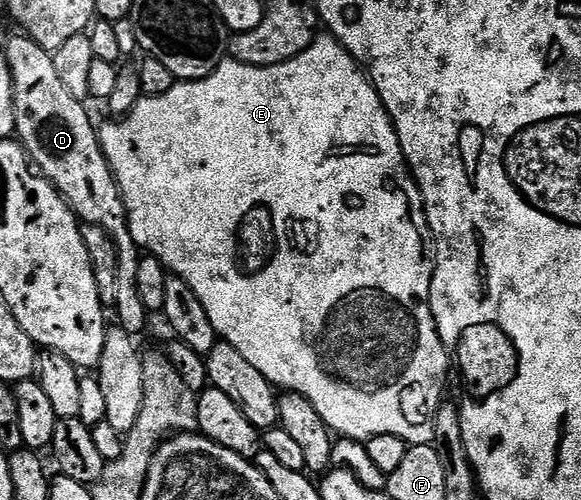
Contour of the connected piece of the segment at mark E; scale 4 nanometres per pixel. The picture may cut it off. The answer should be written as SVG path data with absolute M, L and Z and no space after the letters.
M319 36L306 48L303 53L288 59L283 65L273 65L272 67L252 67L239 61L229 59L220 62L216 71L199 81L183 81L174 84L169 91L159 97L143 96L141 101L136 103L136 107L131 113L125 114L124 119L110 119L106 126L98 129L98 139L102 142L102 150L110 164L110 170L114 172L115 179L118 180L118 189L122 193L122 198L126 204L126 218L132 231L132 239L138 244L139 250L145 251L149 256L160 259L160 263L165 265L167 270L173 276L184 279L192 291L204 303L204 311L208 311L208 319L212 319L212 327L218 333L219 338L236 347L264 379L268 379L270 384L282 391L299 393L324 419L324 423L339 438L349 439L351 441L367 442L376 435L396 435L404 439L410 445L429 445L434 439L434 416L438 413L439 405L443 404L442 388L446 385L446 372L452 365L452 357L446 348L446 344L440 339L436 319L432 315L430 306L430 288L434 278L436 268L435 258L432 256L432 249L426 246L426 237L428 241L428 226L426 223L426 210L422 207L422 193L418 189L417 183L414 182L414 174L409 165L407 165L398 132L394 129L394 124L390 121L386 109L382 106L380 95L375 91L374 84L371 83L369 76L360 68L357 61L354 60L348 50L332 36Z

